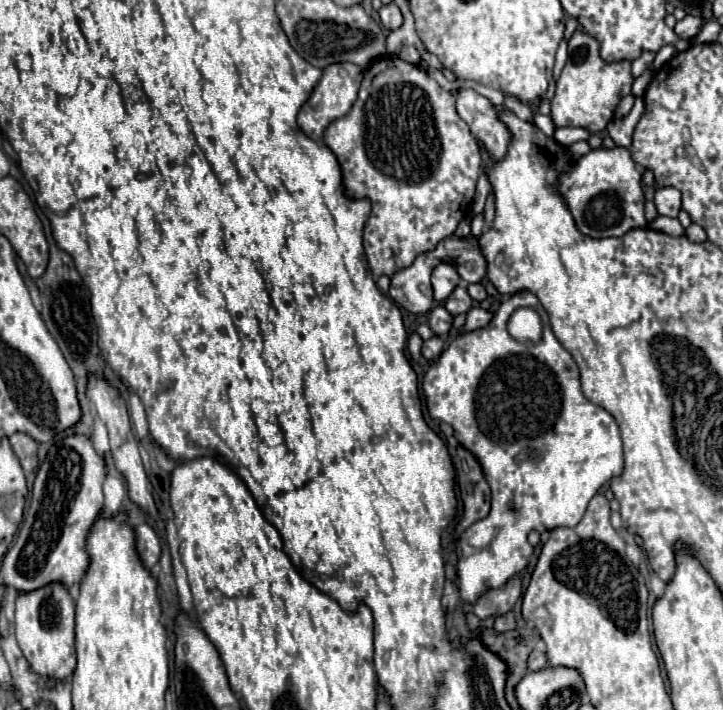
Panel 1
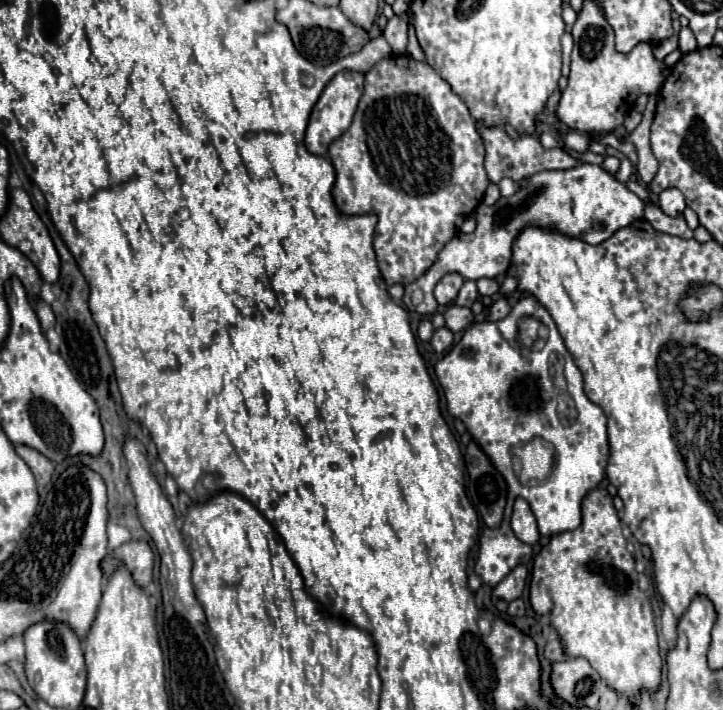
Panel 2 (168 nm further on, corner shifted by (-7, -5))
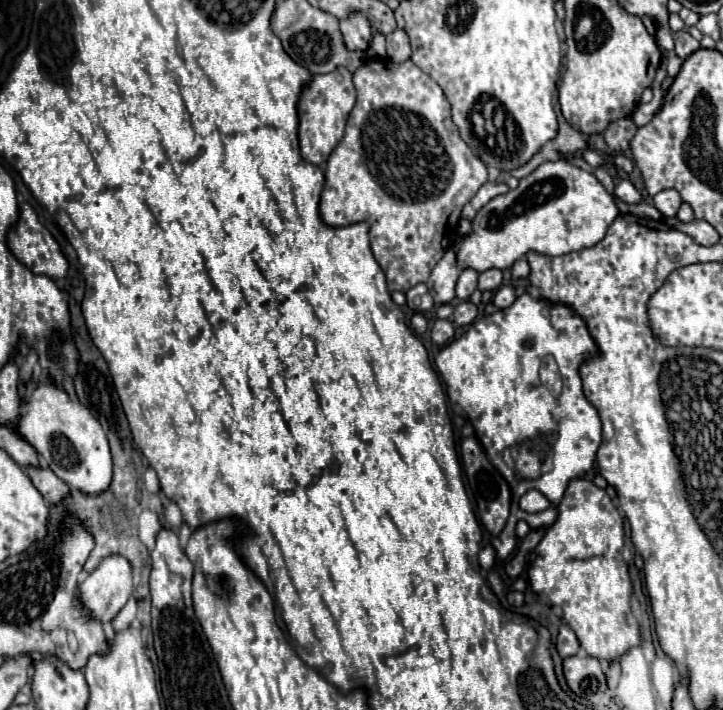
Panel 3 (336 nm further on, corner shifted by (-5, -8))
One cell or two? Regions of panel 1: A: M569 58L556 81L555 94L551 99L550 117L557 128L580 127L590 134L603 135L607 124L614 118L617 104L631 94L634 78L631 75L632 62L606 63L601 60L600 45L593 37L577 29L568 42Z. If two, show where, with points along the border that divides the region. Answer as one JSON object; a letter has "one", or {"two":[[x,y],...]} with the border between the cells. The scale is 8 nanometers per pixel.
{"A":"one"}

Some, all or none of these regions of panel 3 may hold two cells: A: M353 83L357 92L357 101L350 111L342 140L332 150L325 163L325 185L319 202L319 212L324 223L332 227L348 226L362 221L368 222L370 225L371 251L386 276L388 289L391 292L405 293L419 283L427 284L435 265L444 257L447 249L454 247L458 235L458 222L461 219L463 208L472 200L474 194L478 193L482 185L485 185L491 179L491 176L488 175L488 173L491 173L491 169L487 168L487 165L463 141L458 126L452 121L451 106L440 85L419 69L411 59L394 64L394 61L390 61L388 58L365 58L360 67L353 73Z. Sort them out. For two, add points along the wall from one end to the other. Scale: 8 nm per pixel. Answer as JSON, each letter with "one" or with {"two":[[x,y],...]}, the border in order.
{"A":"one"}

